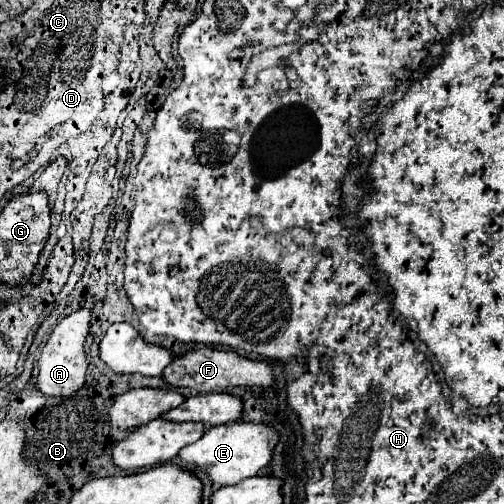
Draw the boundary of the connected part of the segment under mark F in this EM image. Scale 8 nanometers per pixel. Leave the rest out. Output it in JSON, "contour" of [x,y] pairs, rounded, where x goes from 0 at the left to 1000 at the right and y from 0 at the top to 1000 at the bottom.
{"contour":[[[395,690],[379,694],[355,710],[347,710],[319,742],[319,750],[331,758],[331,766],[347,774],[391,774],[391,778],[442,778],[462,766],[538,766],[542,742],[534,722],[506,718],[494,710],[482,710],[466,698],[446,694],[423,694],[423,690]]]}

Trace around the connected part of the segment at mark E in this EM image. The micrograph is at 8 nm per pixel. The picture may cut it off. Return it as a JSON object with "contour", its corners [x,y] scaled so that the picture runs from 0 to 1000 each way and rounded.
{"contour":[[[458,837],[407,853],[407,861],[391,877],[359,889],[355,909],[371,921],[387,921],[391,929],[407,933],[423,964],[454,964],[522,933],[538,913],[538,893],[546,881],[550,857],[542,849],[498,837]]]}

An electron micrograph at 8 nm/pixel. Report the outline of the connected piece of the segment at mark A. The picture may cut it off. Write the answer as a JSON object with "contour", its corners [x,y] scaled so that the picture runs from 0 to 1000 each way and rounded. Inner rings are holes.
{"contour":[[[161,611],[113,643],[113,651],[97,667],[77,706],[77,746],[73,746],[77,778],[103,788],[133,790],[147,786],[149,778],[169,762],[173,718],[169,718],[165,679],[177,659],[177,635],[181,635],[181,619],[173,611]]]}

